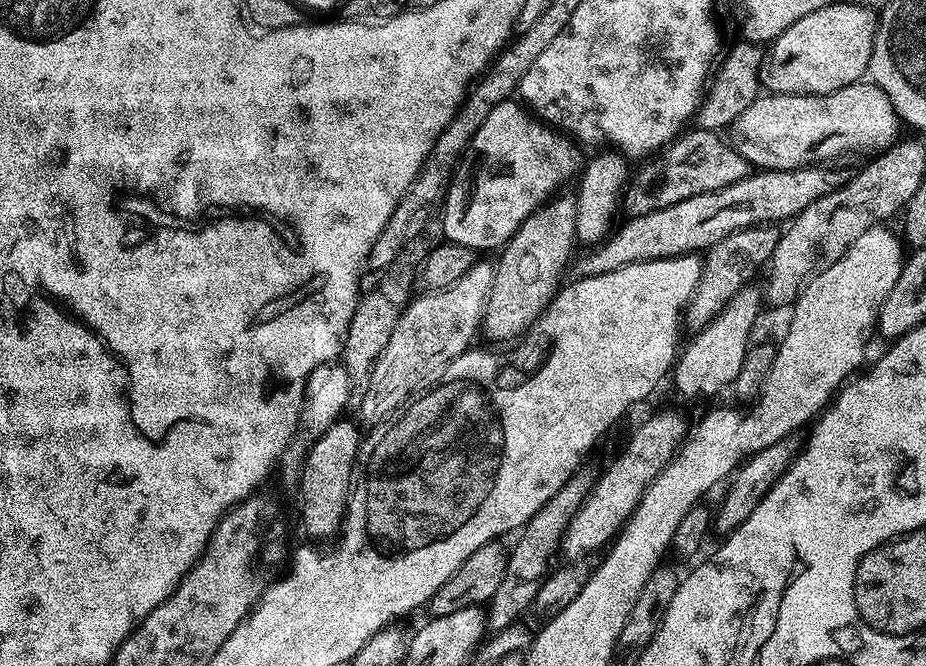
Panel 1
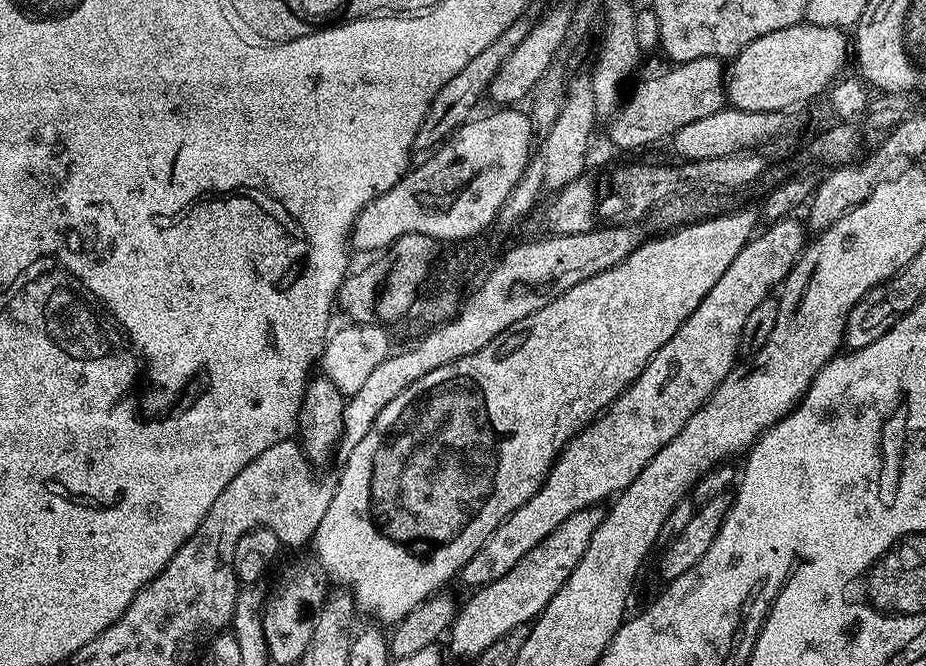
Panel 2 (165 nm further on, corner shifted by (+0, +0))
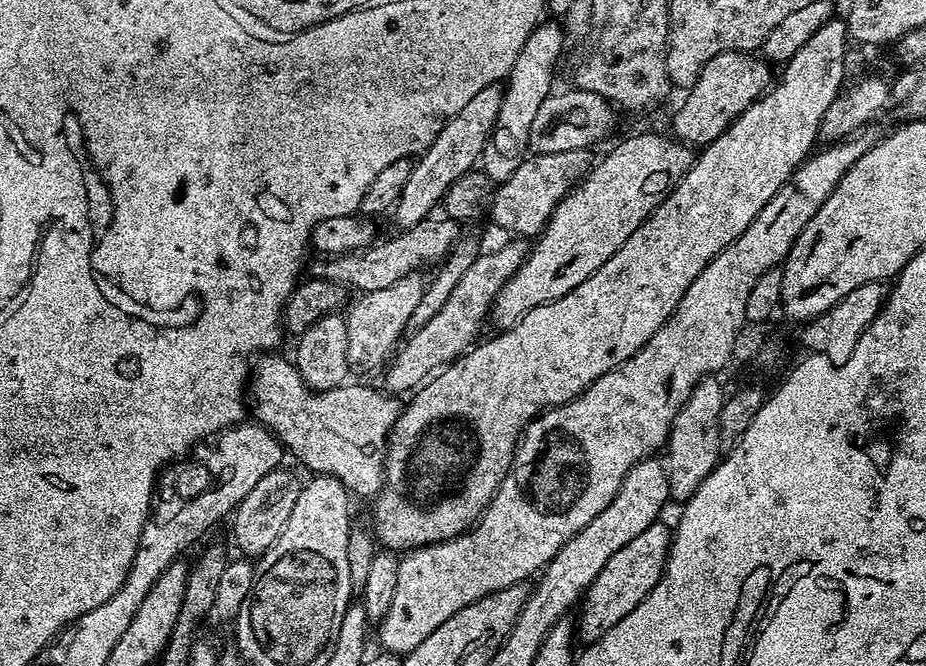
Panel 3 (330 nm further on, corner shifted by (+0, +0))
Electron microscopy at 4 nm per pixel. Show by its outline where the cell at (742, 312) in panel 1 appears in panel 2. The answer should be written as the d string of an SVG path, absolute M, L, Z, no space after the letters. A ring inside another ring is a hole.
M785 218L769 223L764 233L761 231L753 235L747 246L738 254L738 258L730 262L726 274L722 274L722 278L714 282L710 294L706 294L706 298L698 302L698 306L689 314L686 322L678 326L678 334L674 334L674 338L670 338L670 342L666 342L666 346L662 346L658 354L650 358L646 370L642 370L636 381L609 408L605 408L564 447L538 494L534 494L530 502L518 506L518 510L514 510L512 516L503 520L498 530L490 534L483 548L478 550L478 554L474 554L470 562L466 562L466 566L460 571L459 579L465 580L470 586L469 589L483 588L484 585L502 578L502 574L514 570L515 564L526 554L530 554L530 550L534 550L534 546L538 546L542 538L546 538L554 529L562 526L562 522L570 518L570 514L578 514L580 510L603 505L603 500L611 501L628 488L630 482L638 478L638 474L642 474L646 462L650 462L650 458L654 458L654 454L658 454L662 446L666 446L678 435L688 419L710 399L717 386L726 378L728 371L736 367L740 356L742 325L746 323L746 317L758 307L758 302L773 295L774 289L783 285L790 270L800 259L800 253L806 247L806 228L801 221L800 224L796 218Z

